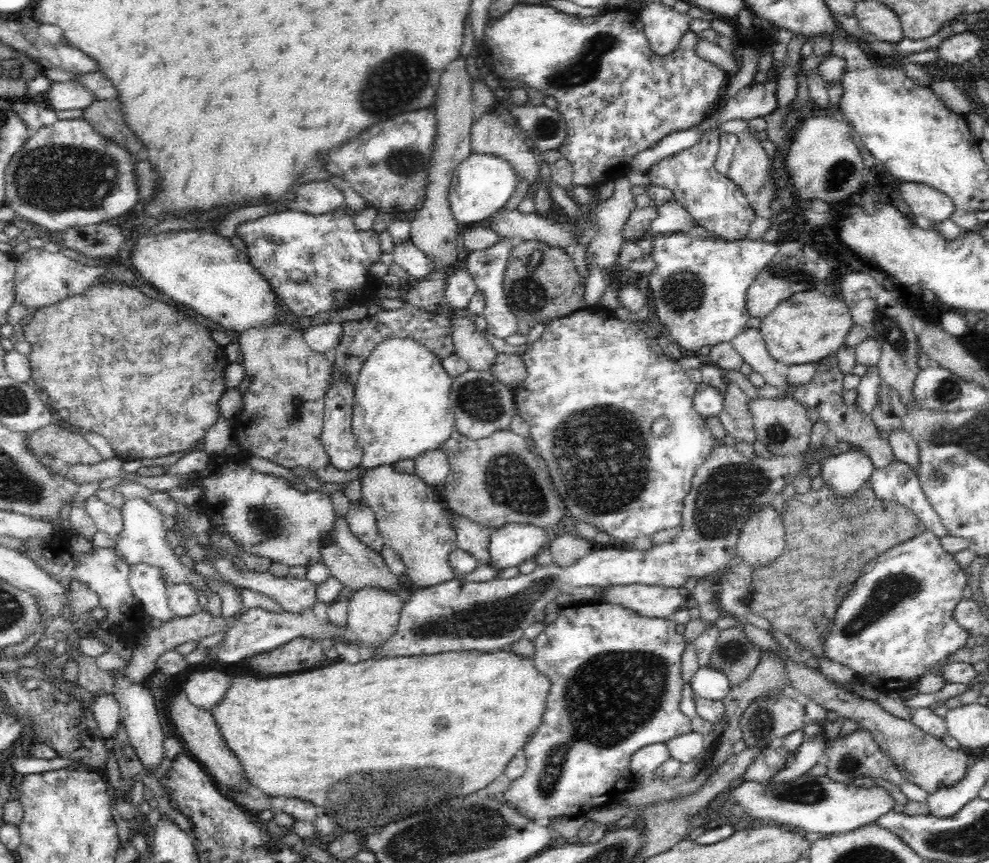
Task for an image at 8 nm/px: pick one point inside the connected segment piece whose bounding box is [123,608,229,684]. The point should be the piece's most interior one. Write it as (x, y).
(151, 643)

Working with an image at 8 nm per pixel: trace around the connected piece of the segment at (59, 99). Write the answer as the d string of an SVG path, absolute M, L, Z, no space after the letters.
M54 82L47 90L46 100L52 110L78 110L90 106L96 98L78 82Z

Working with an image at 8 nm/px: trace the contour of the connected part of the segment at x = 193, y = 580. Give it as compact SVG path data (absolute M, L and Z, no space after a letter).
M128 498L125 500L121 508L123 516L123 529L120 536L115 542L114 549L118 555L126 561L130 566L132 564L147 564L162 568L162 572L168 586L172 584L185 584L192 588L194 592L206 592L208 598L218 597L214 590L210 587L210 583L192 568L186 567L179 560L179 550L170 547L166 539L166 528L164 528L164 515L154 508L147 500L143 498Z

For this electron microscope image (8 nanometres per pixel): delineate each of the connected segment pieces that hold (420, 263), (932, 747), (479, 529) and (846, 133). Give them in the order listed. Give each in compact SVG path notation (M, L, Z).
M411 240L395 244L393 262L419 280L435 271L435 266L431 264L430 259Z
M784 658L784 662L781 662L781 664L786 670L790 692L800 692L803 695L810 696L813 702L820 704L826 711L838 712L840 716L844 716L846 719L856 720L860 724L860 728L866 728L867 732L870 732L880 750L894 760L894 764L900 769L908 782L920 786L928 793L933 793L938 789L958 784L968 772L972 758L964 750L948 748L941 739L920 730L917 726L914 726L912 721L908 722L908 720L900 720L896 716L892 716L879 704L876 704L876 701L872 702L872 700L852 696L850 692L838 688L823 673L808 670L802 662L792 664L788 658Z
M462 515L455 516L453 526L455 526L456 544L459 548L474 557L479 565L491 565L488 546L494 528L472 522Z
M830 109L824 115L806 118L802 128L792 134L783 164L796 199L802 202L823 200L828 204L836 204L844 198L850 198L855 191L860 193L865 190L862 181L865 165L851 137L853 133L856 133L853 126L845 118L836 119Z

